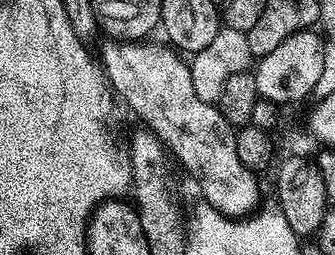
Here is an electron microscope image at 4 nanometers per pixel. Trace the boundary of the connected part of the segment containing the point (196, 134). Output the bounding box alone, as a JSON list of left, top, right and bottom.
[97,38,259,218]

